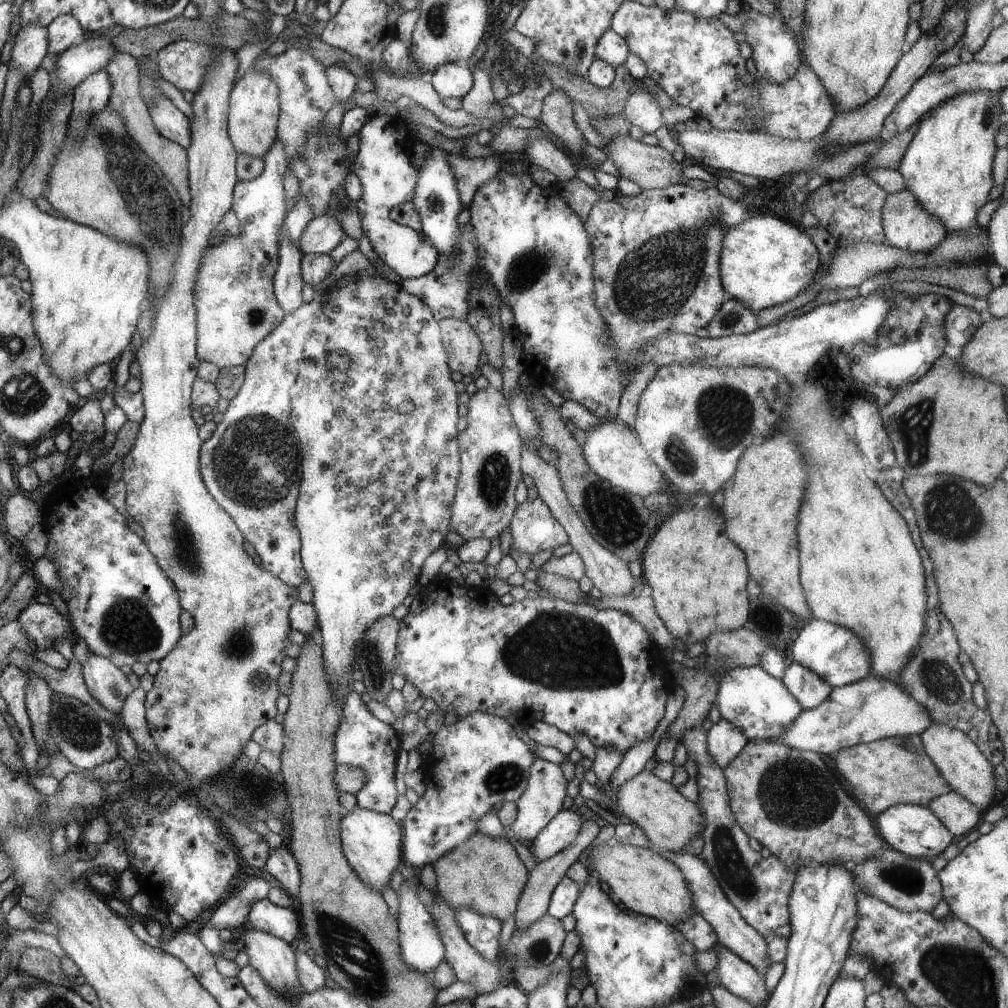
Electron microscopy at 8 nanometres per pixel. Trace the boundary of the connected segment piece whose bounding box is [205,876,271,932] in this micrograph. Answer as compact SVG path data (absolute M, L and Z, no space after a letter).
M256 876L248 877L241 882L231 897L224 899L224 902L216 908L205 926L214 926L219 931L225 928L231 932L244 926L252 905L266 899L270 889L267 879Z

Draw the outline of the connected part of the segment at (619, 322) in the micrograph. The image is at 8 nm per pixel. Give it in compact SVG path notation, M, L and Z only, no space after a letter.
M680 183L670 185L663 189L643 189L638 195L629 197L620 195L612 201L605 201L604 197L598 201L588 214L588 234L592 241L594 260L594 273L596 278L595 293L597 294L596 304L604 314L605 321L613 332L613 339L619 348L621 359L629 361L634 358L650 341L655 341L660 333L666 331L676 331L694 335L696 330L705 328L719 312L723 302L731 299L723 287L723 281L720 274L721 266L719 265L720 251L723 250L723 238L731 226L739 225L741 222L748 220L748 209L742 201L732 200L725 197L719 189L709 185L705 190L696 190L690 185Z

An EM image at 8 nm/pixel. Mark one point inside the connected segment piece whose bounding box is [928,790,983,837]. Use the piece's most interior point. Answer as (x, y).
(960, 816)

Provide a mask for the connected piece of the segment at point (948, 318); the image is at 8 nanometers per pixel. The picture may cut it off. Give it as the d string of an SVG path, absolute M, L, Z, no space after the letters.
M954 302L945 316L945 339L948 344L963 347L972 340L973 334L982 323L979 312Z

